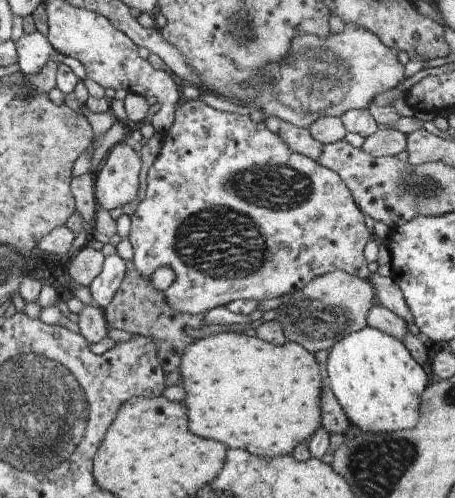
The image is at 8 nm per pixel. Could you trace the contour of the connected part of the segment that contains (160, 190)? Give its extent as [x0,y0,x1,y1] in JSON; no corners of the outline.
[129,98,374,315]

